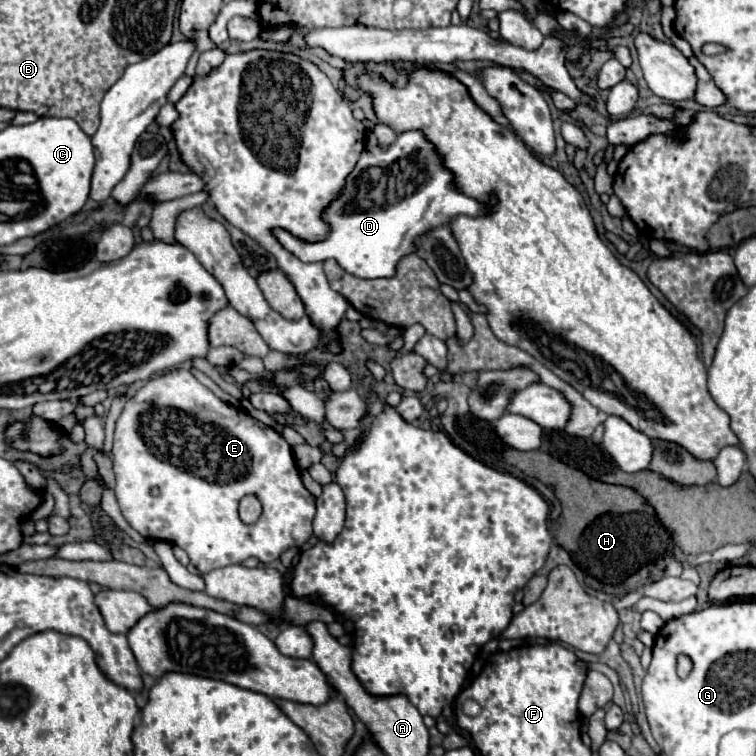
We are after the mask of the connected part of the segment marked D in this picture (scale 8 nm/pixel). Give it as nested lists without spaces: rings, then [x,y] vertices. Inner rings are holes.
[[[421,131],[399,133],[395,143],[391,143],[387,147],[379,147],[379,145],[377,147],[367,147],[361,153],[359,159],[361,161],[357,161],[355,169],[345,179],[345,187],[343,187],[341,195],[337,199],[333,199],[321,213],[323,221],[331,227],[329,235],[323,241],[311,243],[311,241],[303,241],[299,237],[293,237],[285,229],[279,229],[279,227],[271,229],[273,237],[283,245],[283,249],[291,251],[303,263],[317,263],[317,261],[323,263],[327,259],[335,259],[341,269],[345,269],[347,273],[351,273],[355,277],[361,277],[361,279],[391,279],[393,273],[397,273],[397,263],[405,255],[417,251],[417,241],[421,237],[425,237],[433,229],[449,225],[457,215],[469,215],[469,217],[487,215],[499,203],[495,193],[489,195],[489,199],[491,199],[489,203],[477,201],[477,199],[467,197],[465,193],[461,193],[455,185],[453,173],[443,165],[441,153],[437,153],[435,145]]]

